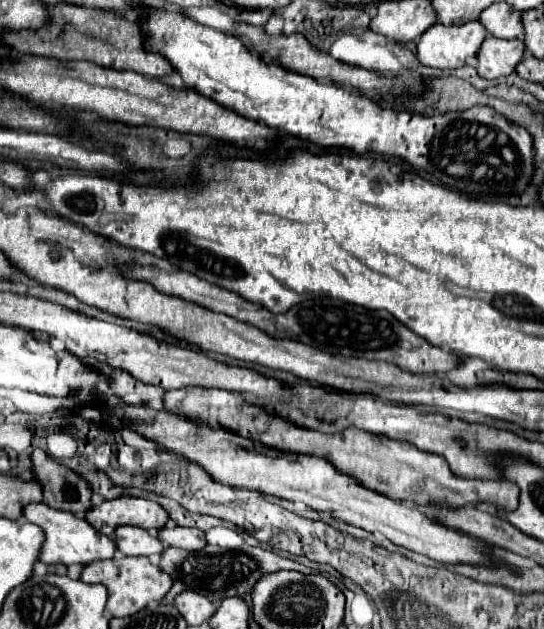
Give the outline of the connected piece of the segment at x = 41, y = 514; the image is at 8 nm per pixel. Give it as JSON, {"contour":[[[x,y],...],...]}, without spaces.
{"contour":[[[28,504],[22,510],[22,516],[40,526],[44,530],[44,542],[40,546],[40,554],[38,560],[42,560],[44,564],[90,564],[94,560],[104,560],[104,558],[112,558],[116,554],[116,546],[114,540],[98,534],[84,518],[78,518],[76,514],[64,512],[64,510],[54,510],[46,504]]]}

